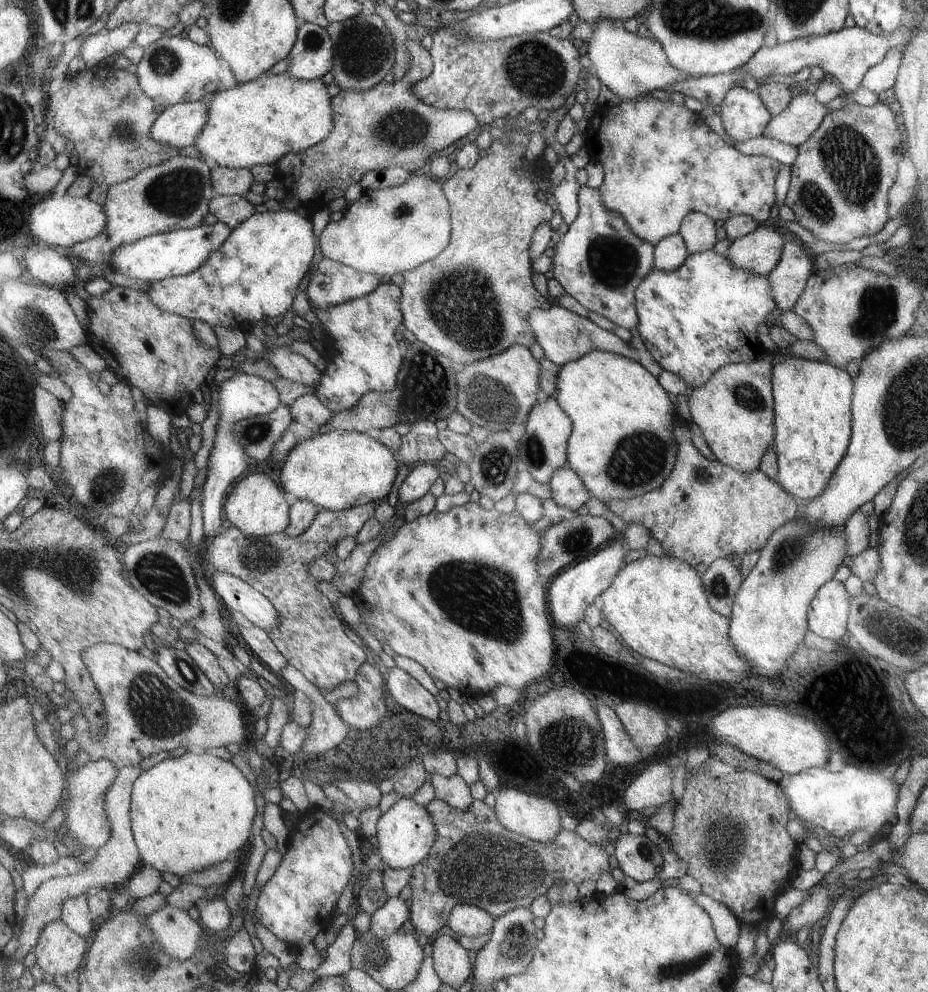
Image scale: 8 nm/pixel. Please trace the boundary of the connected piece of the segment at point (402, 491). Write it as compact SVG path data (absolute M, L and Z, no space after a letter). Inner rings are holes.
M423 464L415 468L399 488L399 502L411 504L413 500L421 500L429 490L433 490L439 480L439 470L435 464Z

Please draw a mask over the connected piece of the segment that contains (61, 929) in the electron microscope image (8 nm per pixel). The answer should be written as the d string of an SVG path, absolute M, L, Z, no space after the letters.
M63 918L49 924L35 946L37 964L43 972L55 974L75 974L87 954L87 938L77 934Z

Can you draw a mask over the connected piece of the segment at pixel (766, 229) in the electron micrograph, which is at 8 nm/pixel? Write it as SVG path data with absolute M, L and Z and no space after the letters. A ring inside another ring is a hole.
M757 226L753 232L735 238L725 256L743 270L767 276L781 262L785 238L771 226Z

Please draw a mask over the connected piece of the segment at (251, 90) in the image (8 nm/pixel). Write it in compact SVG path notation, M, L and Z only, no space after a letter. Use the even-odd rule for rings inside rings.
M263 74L253 82L237 84L233 90L217 92L211 104L211 122L197 138L195 148L201 152L203 158L213 158L219 166L225 168L255 168L255 166L277 166L289 154L301 154L319 146L321 142L329 140L335 130L335 106L333 98L327 92L327 84L323 78L317 80L297 80L287 74Z

